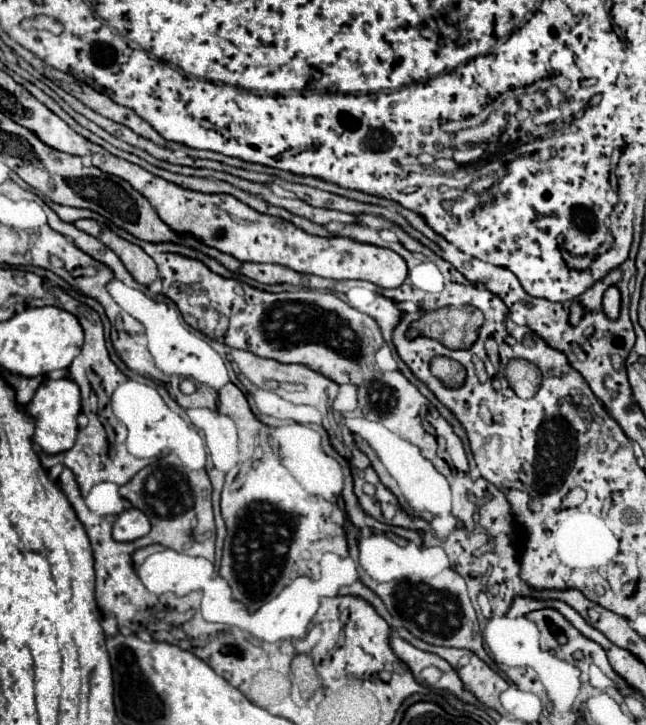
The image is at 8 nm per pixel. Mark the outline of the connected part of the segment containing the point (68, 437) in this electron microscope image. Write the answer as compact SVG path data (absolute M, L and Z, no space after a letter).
M47 379L43 385L37 389L35 397L31 399L27 413L35 421L35 435L33 441L43 449L47 455L57 455L63 451L69 451L75 443L77 437L77 417L81 411L81 397L79 397L79 387L71 379Z

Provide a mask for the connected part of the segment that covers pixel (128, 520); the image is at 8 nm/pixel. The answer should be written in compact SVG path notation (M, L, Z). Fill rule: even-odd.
M127 509L121 515L117 515L113 523L113 539L115 541L135 541L143 535L147 535L151 529L149 519L139 509Z

